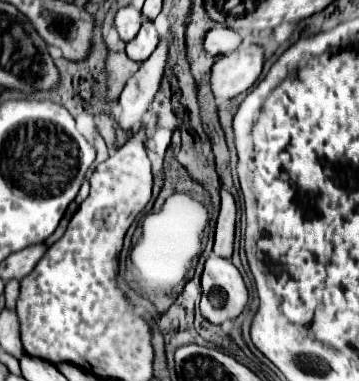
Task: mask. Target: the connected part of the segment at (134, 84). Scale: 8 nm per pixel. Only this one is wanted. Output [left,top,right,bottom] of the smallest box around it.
[115,31,173,129]

